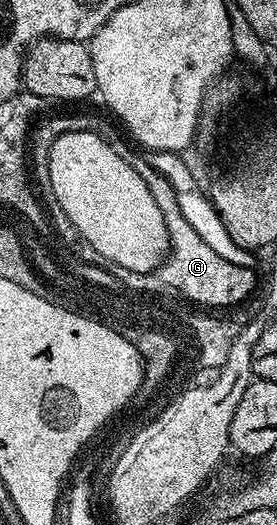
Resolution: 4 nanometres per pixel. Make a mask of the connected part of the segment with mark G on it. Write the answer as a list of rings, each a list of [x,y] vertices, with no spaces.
[[[61,113],[58,117],[47,118],[38,129],[36,126],[31,133],[32,180],[38,186],[40,186],[39,184],[41,187],[48,186],[49,149],[55,143],[55,139],[59,139],[59,135],[75,131],[89,131],[99,135],[99,139],[103,139],[103,143],[107,143],[107,147],[111,147],[111,151],[117,149],[119,159],[123,159],[123,163],[128,163],[138,173],[139,179],[143,179],[143,183],[147,183],[147,191],[151,191],[151,196],[155,198],[155,203],[163,214],[163,223],[167,227],[167,235],[169,236],[169,251],[159,269],[161,281],[167,286],[173,287],[180,294],[196,297],[197,304],[213,311],[223,311],[219,309],[225,309],[228,305],[237,305],[240,301],[247,300],[257,285],[256,272],[247,266],[240,266],[231,263],[228,259],[223,259],[223,256],[219,255],[214,248],[203,243],[202,236],[191,227],[190,223],[187,223],[182,212],[179,211],[177,193],[171,183],[147,163],[144,155],[140,152],[137,154],[138,150],[124,136],[121,138],[117,134],[118,126],[112,120],[109,121],[104,121],[101,117],[92,117],[89,113]]]

